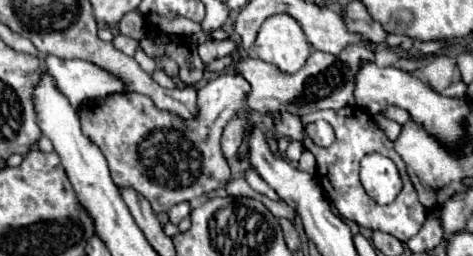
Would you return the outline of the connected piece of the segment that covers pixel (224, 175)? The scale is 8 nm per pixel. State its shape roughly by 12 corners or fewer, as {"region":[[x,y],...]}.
{"region":[[248,82],[198,88],[198,118],[144,94],[80,108],[116,186],[168,212],[230,180],[220,150]]}

